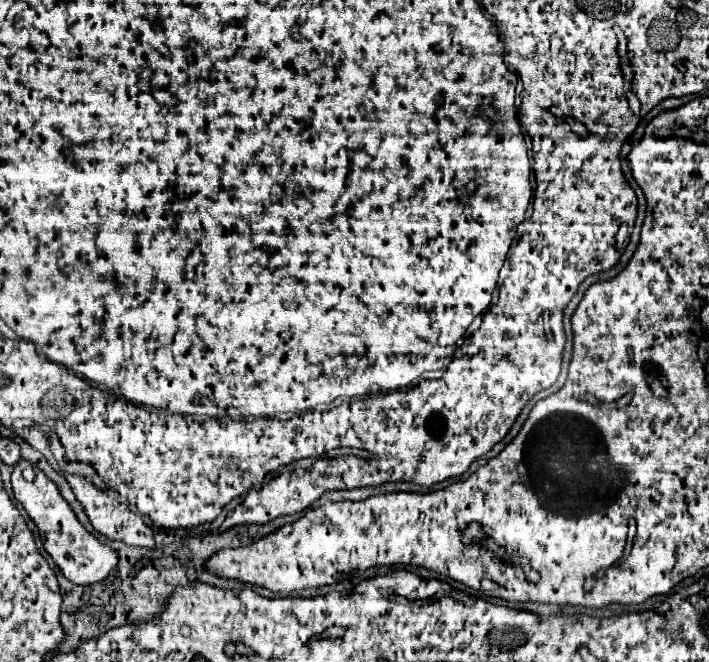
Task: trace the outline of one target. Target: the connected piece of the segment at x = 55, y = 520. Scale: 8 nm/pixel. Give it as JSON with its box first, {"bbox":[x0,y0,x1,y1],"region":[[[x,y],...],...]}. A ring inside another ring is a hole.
{"bbox":[12,460,118,584],"region":[[[20,460],[12,472],[12,488],[14,488],[16,500],[26,508],[34,524],[40,526],[38,530],[40,530],[44,548],[48,550],[48,554],[52,556],[52,560],[56,562],[64,578],[68,578],[74,584],[94,584],[94,582],[102,582],[110,574],[110,570],[116,568],[118,554],[112,548],[100,544],[78,522],[68,502],[60,496],[56,484],[38,466],[32,466],[30,462]]]}

